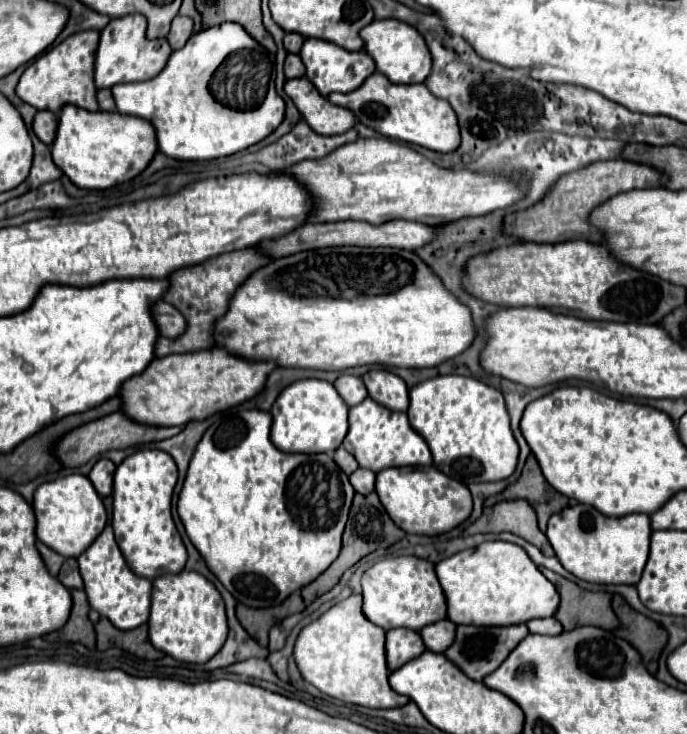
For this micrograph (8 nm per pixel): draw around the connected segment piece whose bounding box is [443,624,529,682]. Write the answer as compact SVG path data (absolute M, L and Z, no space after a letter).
M525 624L513 626L457 626L453 644L443 652L461 672L465 672L471 680L481 682L487 674L501 666L501 662L509 656L509 652L529 634Z

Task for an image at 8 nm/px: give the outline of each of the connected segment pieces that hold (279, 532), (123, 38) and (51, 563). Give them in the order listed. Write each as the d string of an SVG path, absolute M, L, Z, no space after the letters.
M239 410L235 414L223 416L219 422L211 424L207 428L207 432L203 434L203 438L199 440L185 482L183 482L183 490L179 494L179 504L177 504L177 512L179 518L185 526L185 532L189 536L189 540L193 542L193 546L199 550L199 554L205 558L209 570L217 576L217 580L233 594L233 598L245 606L253 606L253 608L269 608L269 606L277 606L281 604L289 594L293 594L295 590L303 588L305 584L313 582L325 568L329 568L329 564L339 556L341 550L341 534L345 530L345 522L349 516L349 508L351 508L351 500L353 500L353 486L349 482L349 476L335 464L335 460L321 452L321 454L287 454L281 452L273 446L273 442L269 440L269 428L271 428L271 414L269 412L261 412L261 410Z
M123 16L123 18L111 20L101 30L97 60L95 60L95 86L97 88L111 88L121 82L151 80L165 68L173 52L171 46L167 44L165 38L149 40L145 36L145 30L147 30L145 16Z
M37 542L37 550L39 550L39 554L41 554L43 562L47 564L47 568L49 568L51 576L57 576L59 568L61 568L61 564L63 564L63 556L61 556L61 554L57 554L55 550L51 550L49 546L45 546L43 542Z

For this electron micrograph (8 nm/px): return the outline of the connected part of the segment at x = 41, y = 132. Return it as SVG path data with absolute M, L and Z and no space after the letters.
M47 110L37 112L35 118L33 118L33 132L35 132L35 136L37 136L41 142L45 142L47 146L51 144L53 136L55 136L57 120L59 120L59 118L57 118L53 112L47 112Z

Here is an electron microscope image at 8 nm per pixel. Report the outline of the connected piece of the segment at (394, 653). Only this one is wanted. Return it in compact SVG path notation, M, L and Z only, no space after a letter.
M393 628L387 632L385 650L387 650L387 666L389 666L389 670L395 670L395 668L403 666L405 662L423 654L425 644L423 644L419 632L409 630L409 628Z

